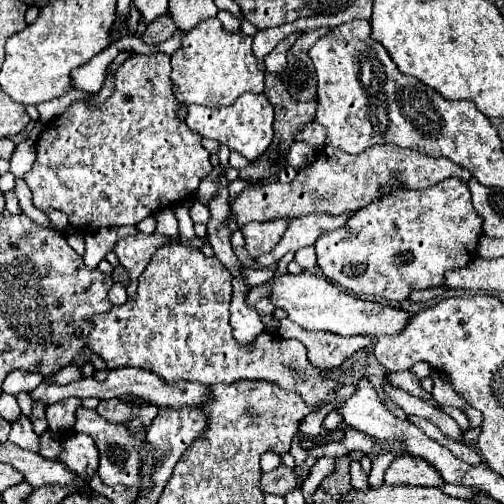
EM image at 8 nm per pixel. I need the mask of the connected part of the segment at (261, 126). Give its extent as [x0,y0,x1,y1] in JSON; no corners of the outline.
[187,93,274,161]

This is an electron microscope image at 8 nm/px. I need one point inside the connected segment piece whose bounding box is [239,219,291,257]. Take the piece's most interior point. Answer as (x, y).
(260, 238)

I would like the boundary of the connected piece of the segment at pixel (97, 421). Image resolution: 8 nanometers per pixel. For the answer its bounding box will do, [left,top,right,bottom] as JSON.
[73,407,141,487]

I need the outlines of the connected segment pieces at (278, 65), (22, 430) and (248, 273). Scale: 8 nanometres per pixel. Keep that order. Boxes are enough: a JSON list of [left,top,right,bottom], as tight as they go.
[[265,39,289,73],[9,415,39,451],[241,267,275,287]]

